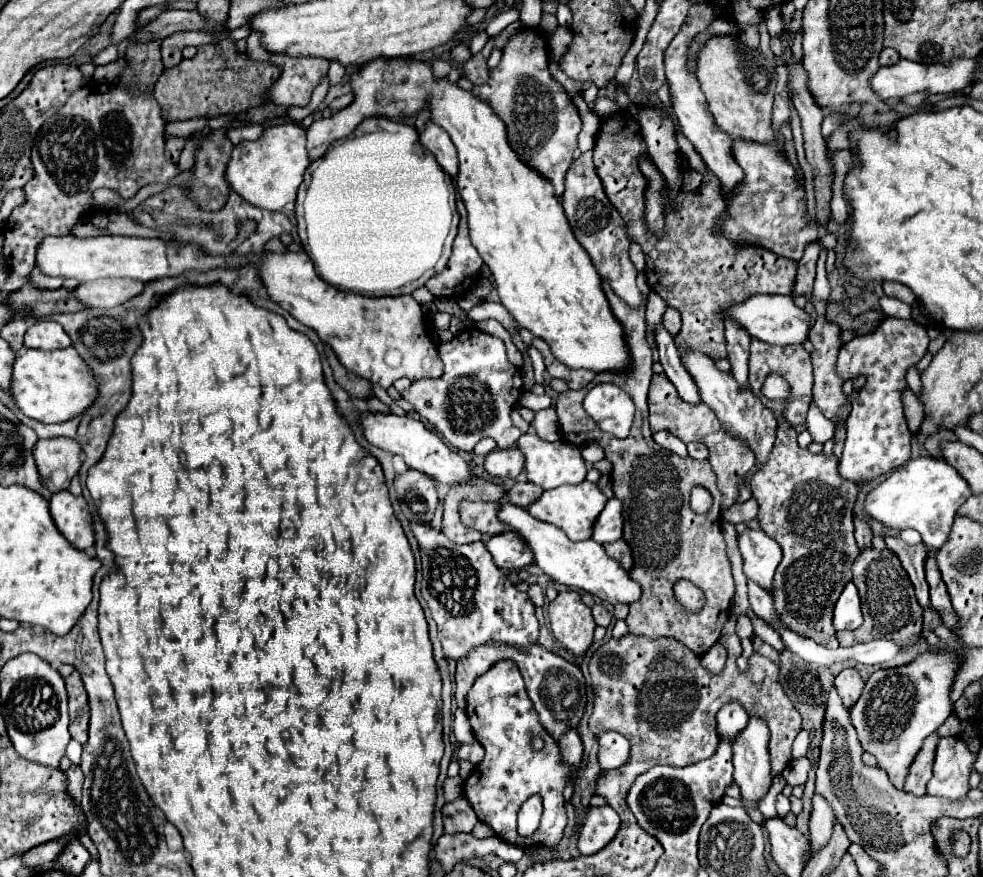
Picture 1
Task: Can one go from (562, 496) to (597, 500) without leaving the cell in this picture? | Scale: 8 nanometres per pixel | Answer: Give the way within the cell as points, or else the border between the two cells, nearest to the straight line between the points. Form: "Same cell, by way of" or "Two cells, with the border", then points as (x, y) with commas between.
Same cell, by way of (580, 499)

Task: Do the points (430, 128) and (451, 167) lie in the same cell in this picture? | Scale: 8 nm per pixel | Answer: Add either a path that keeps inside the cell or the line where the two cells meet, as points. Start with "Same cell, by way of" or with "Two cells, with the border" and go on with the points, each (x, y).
Same cell, by way of (439, 153)

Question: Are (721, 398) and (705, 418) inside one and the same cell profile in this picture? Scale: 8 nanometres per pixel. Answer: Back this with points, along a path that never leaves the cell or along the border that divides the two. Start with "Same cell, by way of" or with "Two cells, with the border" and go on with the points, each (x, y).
Two cells, with the border (702, 402), (706, 403), (706, 406), (711, 407), (731, 435), (749, 444), (756, 459)

